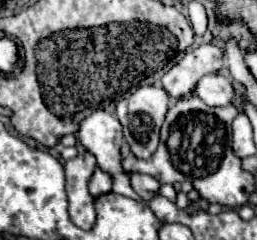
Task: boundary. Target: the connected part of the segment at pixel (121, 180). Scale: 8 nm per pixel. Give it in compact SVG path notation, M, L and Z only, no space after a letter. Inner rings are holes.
M96 110L80 122L80 130L76 132L80 144L92 152L98 160L98 166L104 168L114 178L112 192L140 200L140 196L132 190L128 176L120 162L120 146L122 146L122 126L120 120L106 112Z

